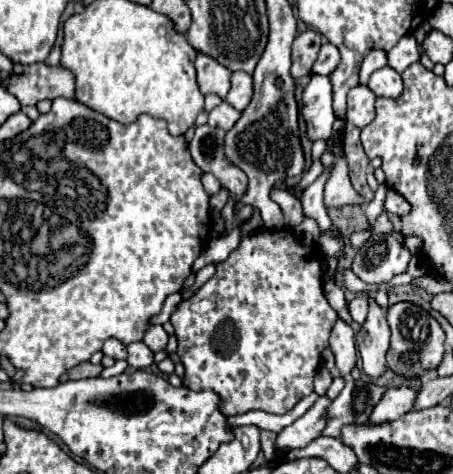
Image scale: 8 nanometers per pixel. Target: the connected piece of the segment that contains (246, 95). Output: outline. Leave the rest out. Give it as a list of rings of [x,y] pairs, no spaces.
[[[234,71],[232,73],[232,87],[228,91],[228,97],[226,101],[238,109],[238,111],[244,111],[248,107],[252,99],[252,77],[248,73],[240,73],[240,71]]]

